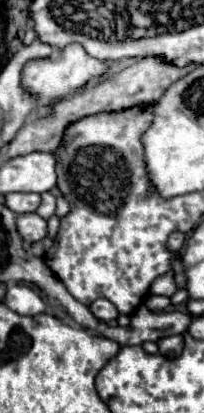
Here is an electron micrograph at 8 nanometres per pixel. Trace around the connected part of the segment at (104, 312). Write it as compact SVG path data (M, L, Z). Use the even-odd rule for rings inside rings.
M97 299L89 305L91 313L103 321L111 321L111 319L117 319L119 311L115 309L115 305L109 301L109 299Z

